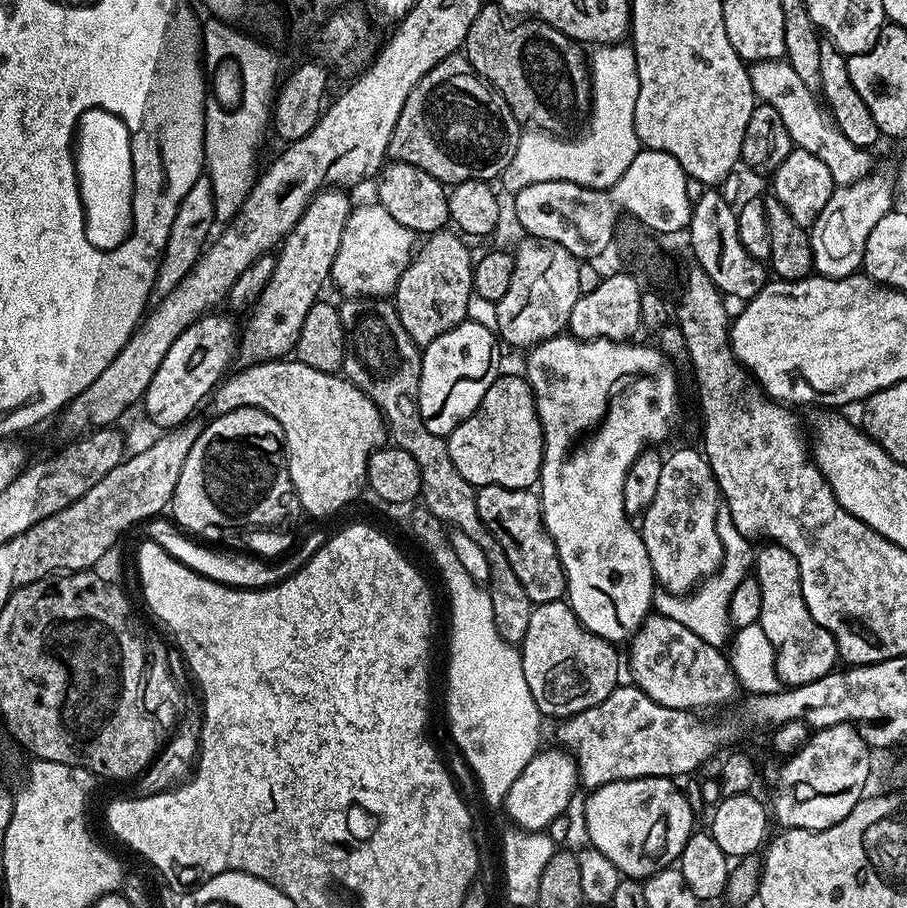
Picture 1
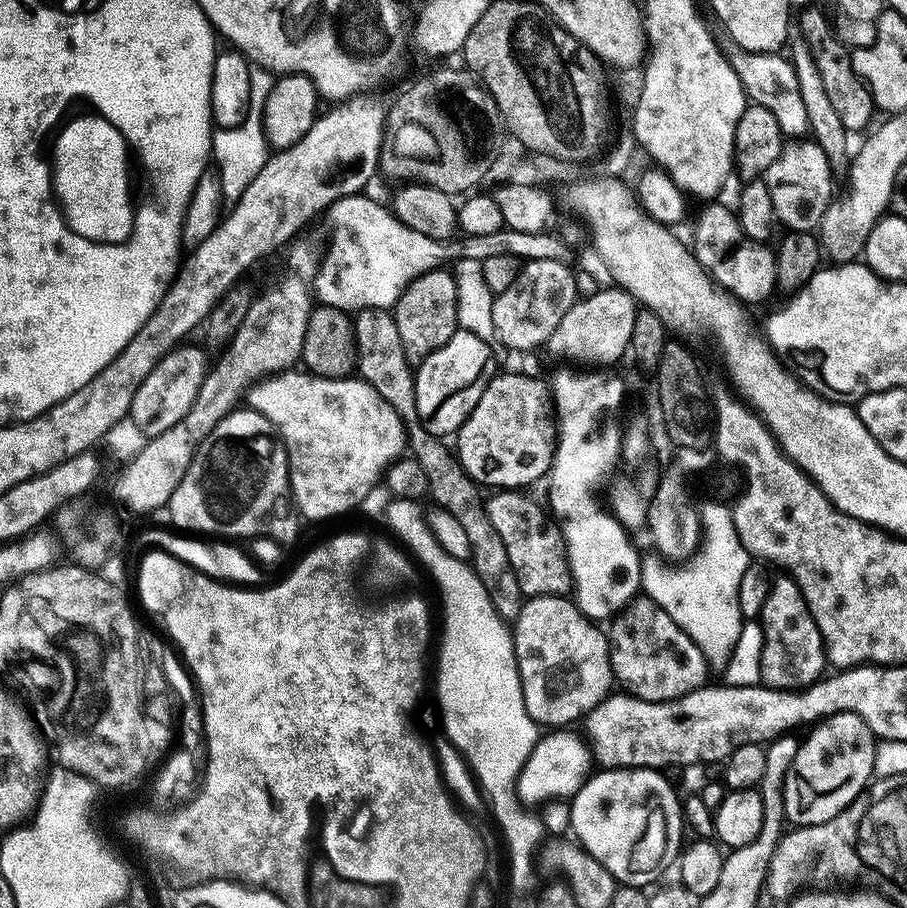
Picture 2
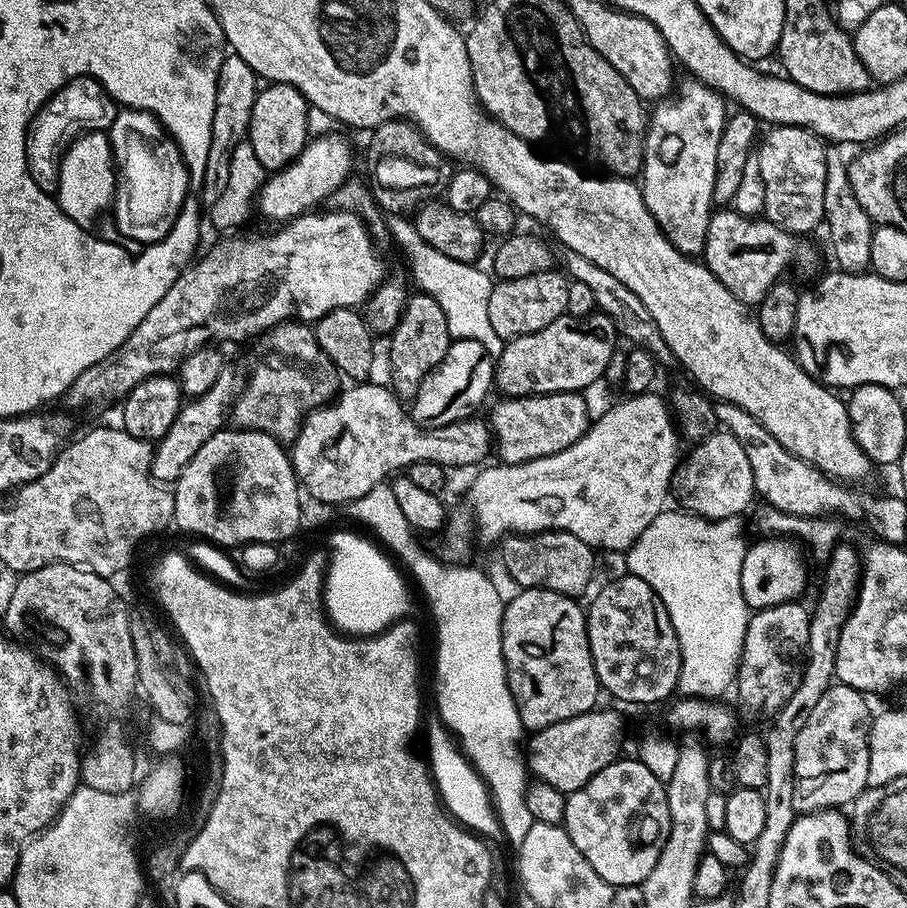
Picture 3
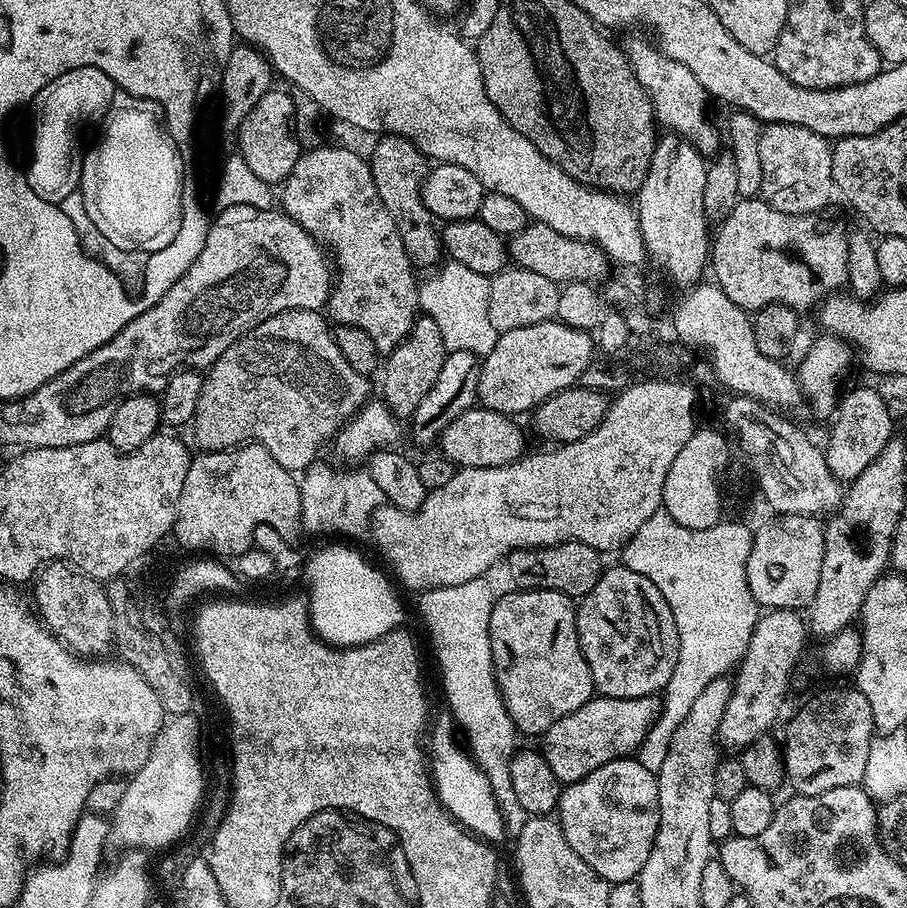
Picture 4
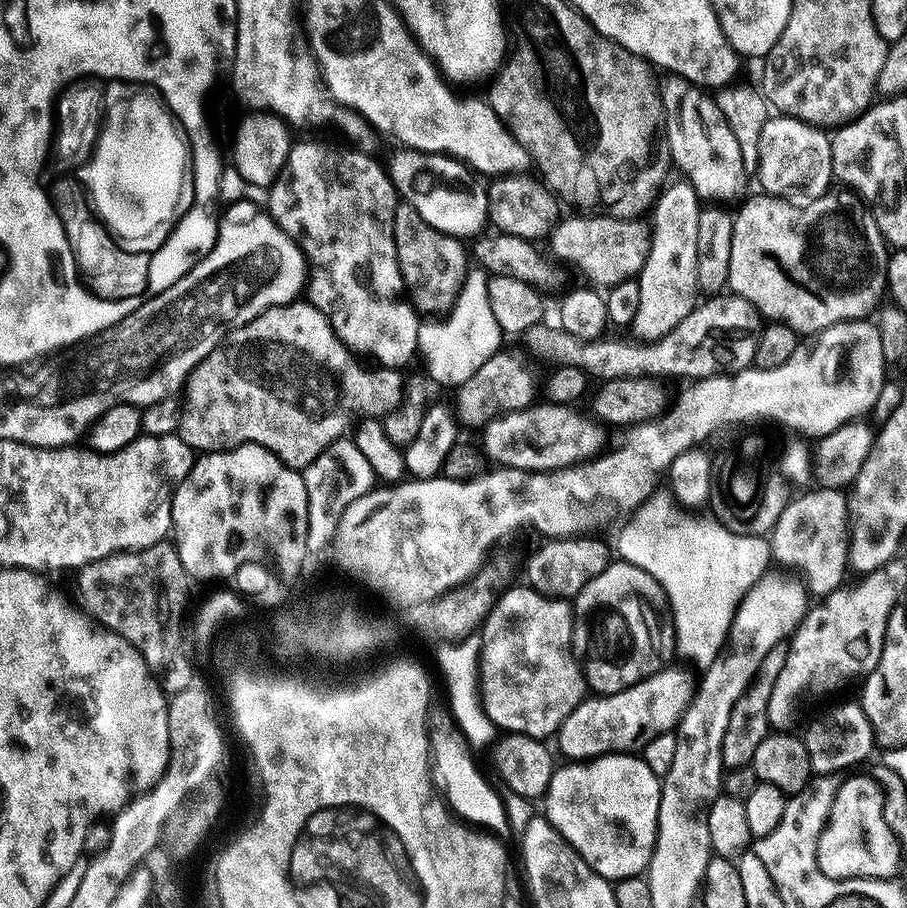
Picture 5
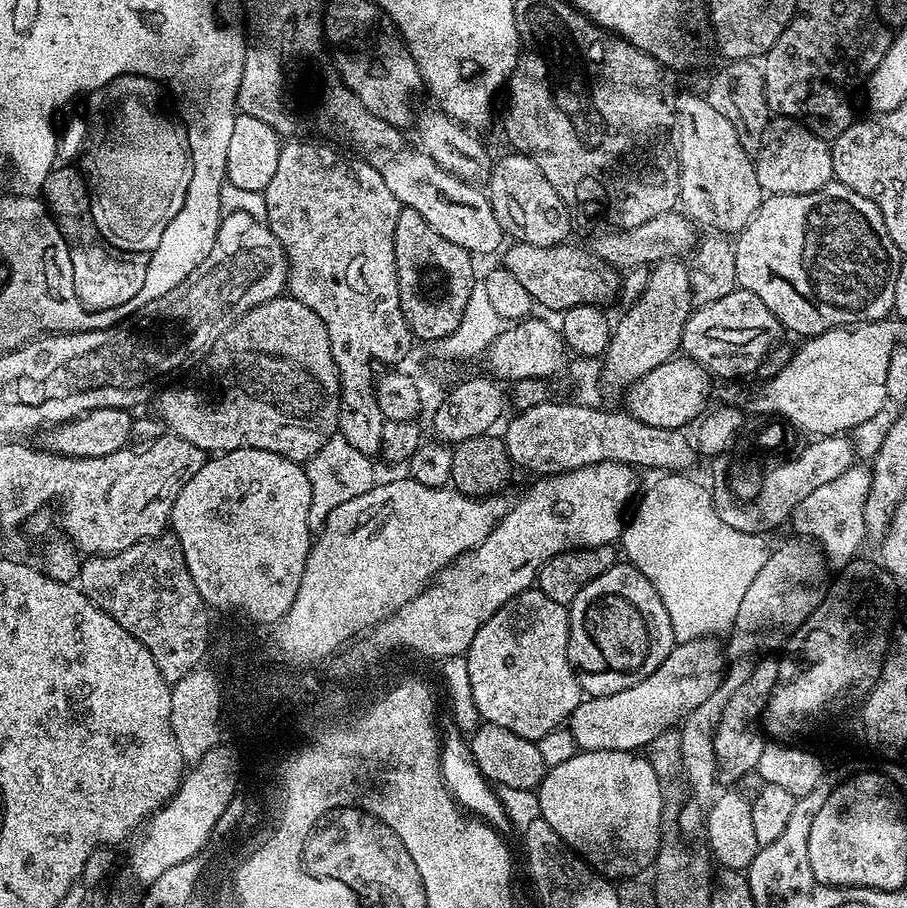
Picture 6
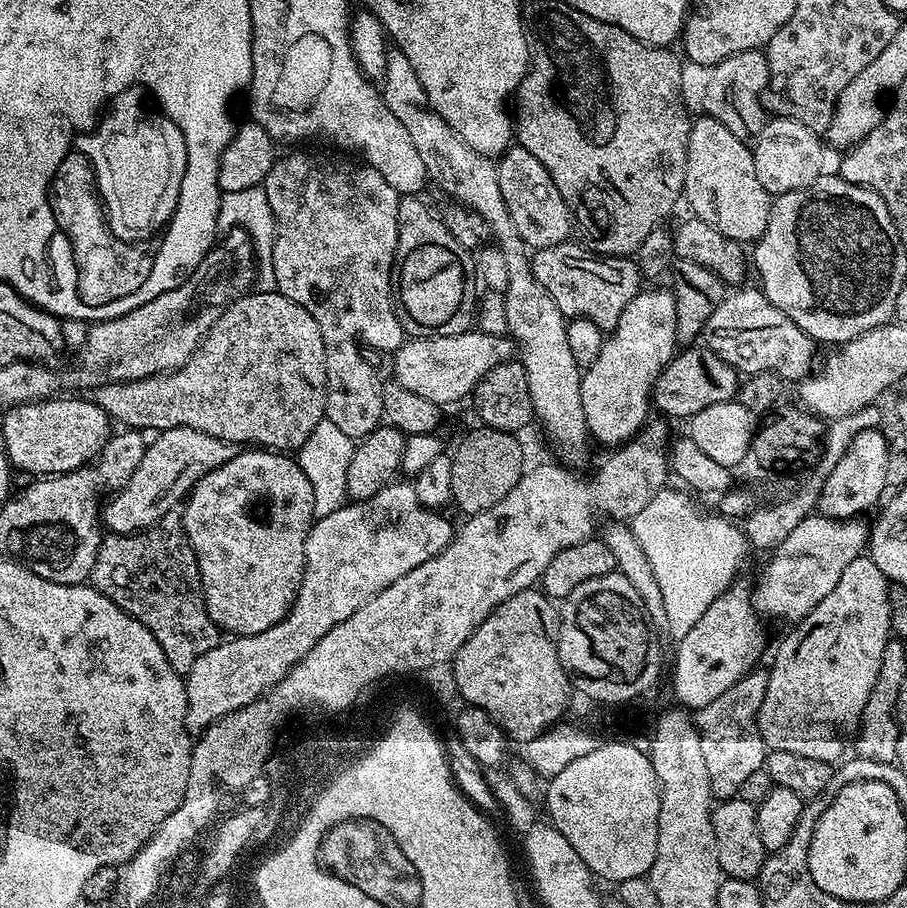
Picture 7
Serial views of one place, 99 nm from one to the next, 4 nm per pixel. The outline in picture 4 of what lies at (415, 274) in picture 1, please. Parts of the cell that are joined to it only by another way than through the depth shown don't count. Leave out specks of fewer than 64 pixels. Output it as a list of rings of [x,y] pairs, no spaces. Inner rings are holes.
[[[417,315],[415,324],[406,334],[406,338],[393,350],[387,353],[382,364],[384,372],[383,403],[401,422],[411,421],[412,415],[418,410],[418,402],[430,394],[430,386],[438,382],[438,374],[442,371],[444,360],[449,354],[444,345],[442,333],[435,319],[425,315]]]

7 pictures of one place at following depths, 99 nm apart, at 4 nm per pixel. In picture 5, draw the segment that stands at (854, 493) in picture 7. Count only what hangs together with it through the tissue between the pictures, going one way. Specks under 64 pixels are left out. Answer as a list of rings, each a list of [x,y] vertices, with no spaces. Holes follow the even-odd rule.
[[[813,487],[813,492],[804,492],[800,497],[789,500],[781,517],[770,533],[770,547],[773,561],[789,564],[804,571],[806,588],[813,597],[823,598],[841,587],[840,580],[848,568],[848,496],[838,488]]]

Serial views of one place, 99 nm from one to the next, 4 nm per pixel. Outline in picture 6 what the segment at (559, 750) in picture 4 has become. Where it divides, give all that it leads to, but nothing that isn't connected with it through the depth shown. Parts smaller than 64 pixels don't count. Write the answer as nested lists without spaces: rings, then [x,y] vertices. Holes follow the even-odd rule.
[[[712,638],[677,643],[650,678],[642,678],[642,682],[626,690],[618,690],[618,694],[581,699],[580,705],[566,721],[577,749],[581,752],[636,752],[654,743],[663,732],[670,731],[672,727],[675,729],[685,716],[698,710],[698,706],[718,690],[724,678],[726,656],[721,645],[719,648],[716,644],[719,643]]]

